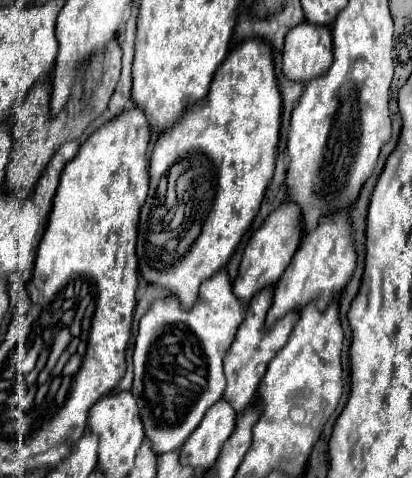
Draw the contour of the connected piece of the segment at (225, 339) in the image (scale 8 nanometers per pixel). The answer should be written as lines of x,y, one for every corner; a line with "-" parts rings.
220,269
212,279
202,283
192,309
184,311
172,295
154,301
140,319
132,357
132,395
138,399
144,431
156,455
180,449
204,413
222,397
226,389
222,361
244,319
242,311
242,303
232,293
226,269

